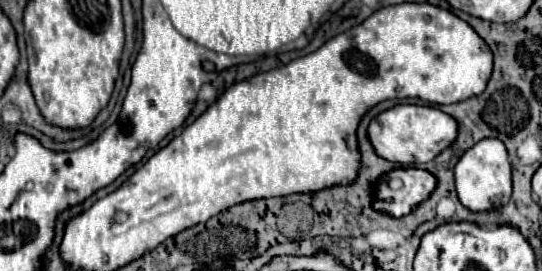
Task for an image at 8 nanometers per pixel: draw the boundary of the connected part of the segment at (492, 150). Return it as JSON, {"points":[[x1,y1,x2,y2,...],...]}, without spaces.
{"points":[[482,139,472,149,468,149,456,169,456,191,460,203,470,211,498,211,502,209,512,195,512,173,510,173,510,159,506,147,498,139]]}

